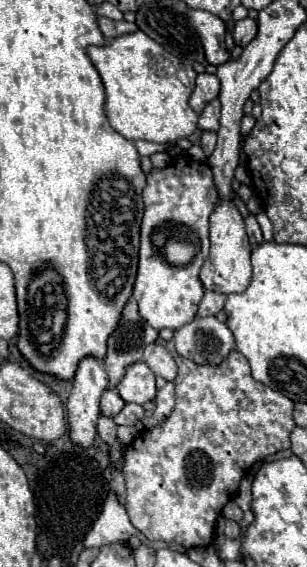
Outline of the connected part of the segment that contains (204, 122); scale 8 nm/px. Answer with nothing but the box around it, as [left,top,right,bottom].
[198,99,220,131]

